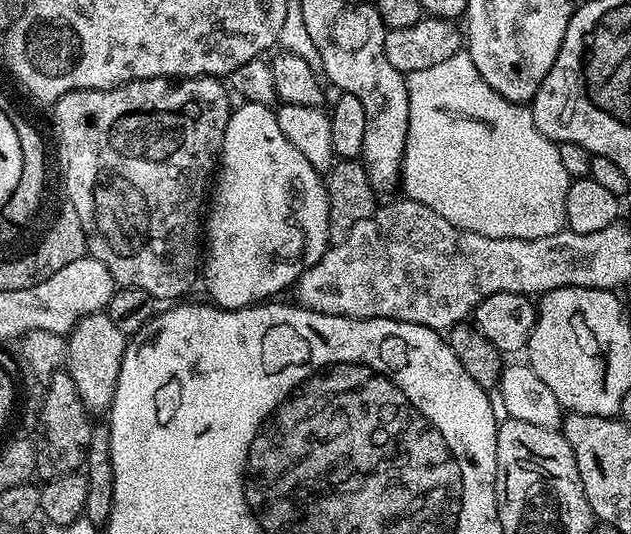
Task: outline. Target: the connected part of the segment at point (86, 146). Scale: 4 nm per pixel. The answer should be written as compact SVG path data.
M160 76L159 78L151 78L150 80L132 80L126 84L121 84L117 88L104 88L103 90L75 90L63 94L52 105L53 108L53 128L55 137L63 145L63 152L66 155L67 163L69 164L68 171L65 174L65 188L70 194L72 202L76 207L76 213L79 214L79 219L83 224L83 232L86 235L86 246L88 248L88 255L95 257L99 262L103 262L103 266L107 266L107 270L111 270L113 275L114 285L122 288L138 288L139 290L147 290L147 294L151 294L154 300L158 302L177 302L185 296L193 288L193 283L198 283L199 269L203 264L203 209L207 204L207 193L211 188L211 181L214 179L215 173L219 168L219 161L221 158L221 147L223 146L223 134L227 130L227 122L229 121L230 109L228 106L228 92L229 88L216 76L187 76L184 78L166 78Z

